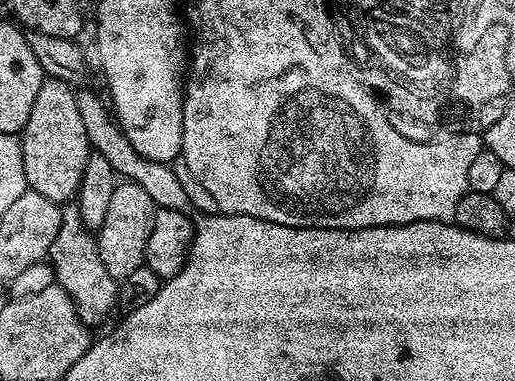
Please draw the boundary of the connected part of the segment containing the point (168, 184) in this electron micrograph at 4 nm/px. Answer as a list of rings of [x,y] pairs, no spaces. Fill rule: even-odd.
[[[78,89],[74,92],[76,106],[84,124],[84,133],[88,133],[88,141],[96,154],[104,157],[104,161],[108,161],[108,165],[112,165],[112,169],[123,180],[140,185],[144,189],[144,193],[148,193],[148,197],[152,197],[159,208],[168,211],[186,211],[188,207],[186,194],[180,189],[180,181],[176,181],[173,166],[157,163],[148,157],[140,157],[140,153],[136,153],[136,149],[132,149],[132,145],[123,135],[107,100],[103,96],[101,99],[100,96],[90,91],[81,90]]]

